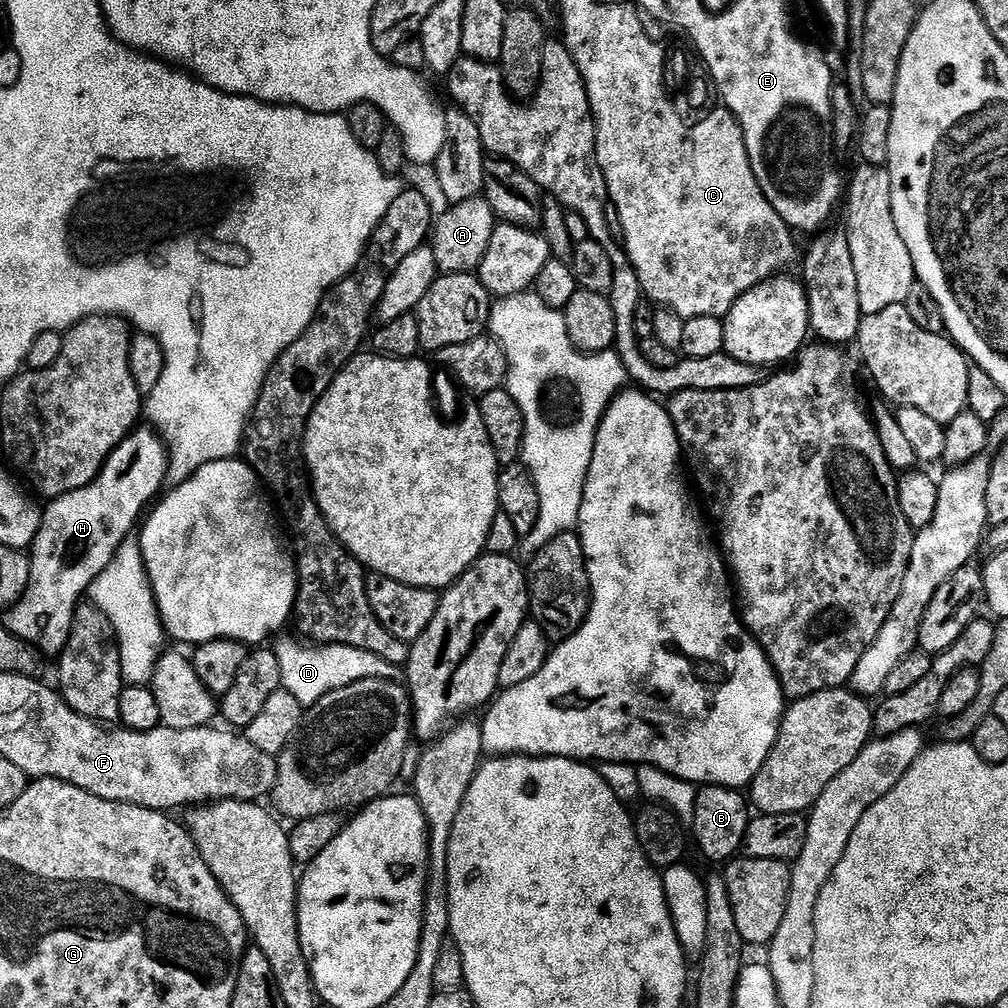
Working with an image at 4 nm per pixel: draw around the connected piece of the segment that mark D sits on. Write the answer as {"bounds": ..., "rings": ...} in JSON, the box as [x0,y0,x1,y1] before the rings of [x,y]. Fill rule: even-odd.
{"bounds":[274,639,397,706],"rings":[[[277,639],[274,651],[278,658],[278,666],[282,666],[280,683],[298,702],[310,706],[318,702],[330,690],[338,690],[342,686],[350,686],[362,678],[382,678],[383,680],[396,680],[397,665],[378,658],[378,654],[370,654],[366,650],[358,650],[354,646],[345,644],[320,644],[313,646],[308,642],[296,640]],[[304,643],[304,644],[299,644]]]}

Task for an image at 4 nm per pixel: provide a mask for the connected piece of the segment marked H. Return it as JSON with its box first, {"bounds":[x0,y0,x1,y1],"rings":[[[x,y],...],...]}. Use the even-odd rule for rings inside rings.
{"bounds":[6,426,166,657],"rings":[[[145,426],[133,431],[108,456],[103,470],[96,479],[84,488],[74,490],[65,496],[57,496],[51,501],[49,508],[42,512],[40,529],[30,549],[32,569],[28,585],[23,596],[7,609],[6,623],[14,635],[20,640],[35,646],[45,657],[59,657],[68,647],[68,639],[72,633],[72,623],[76,617],[76,609],[82,603],[80,595],[87,593],[92,583],[102,574],[116,556],[120,543],[129,537],[132,526],[141,519],[140,510],[159,492],[160,486],[166,482],[166,450],[157,433]]]}

